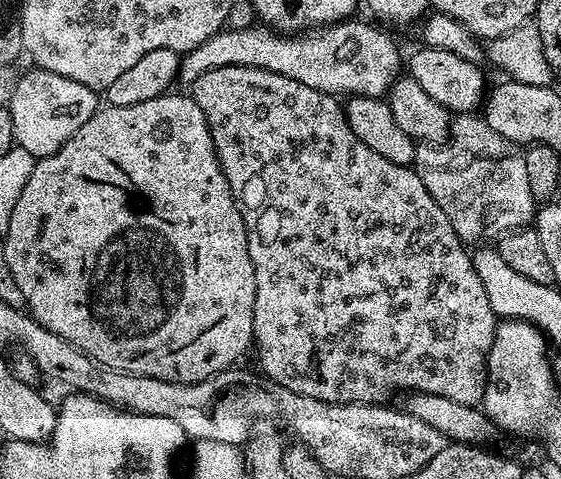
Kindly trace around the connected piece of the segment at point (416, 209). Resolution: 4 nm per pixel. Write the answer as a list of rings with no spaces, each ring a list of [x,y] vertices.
[[[235,64],[205,71],[190,84],[189,95],[207,118],[217,160],[231,186],[233,197],[237,199],[247,230],[257,283],[253,344],[255,352],[257,348],[257,360],[266,372],[264,375],[276,387],[332,404],[385,404],[392,401],[389,399],[396,392],[422,392],[442,395],[452,402],[480,405],[485,398],[487,361],[499,317],[491,310],[487,290],[483,290],[483,282],[479,282],[479,274],[475,274],[470,249],[465,249],[468,247],[455,234],[451,222],[447,222],[447,214],[443,214],[431,194],[427,194],[427,186],[423,186],[419,174],[408,164],[387,162],[387,158],[375,154],[367,142],[359,142],[355,130],[351,130],[347,122],[342,101],[311,86],[303,86],[303,82],[295,82],[295,78],[283,78],[283,74],[275,74],[274,71]]]

